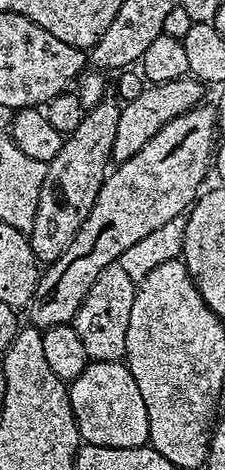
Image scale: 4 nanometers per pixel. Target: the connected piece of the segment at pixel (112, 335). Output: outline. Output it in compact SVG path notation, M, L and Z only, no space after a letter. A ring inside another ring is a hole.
M121 260L108 263L108 267L104 267L104 271L96 275L92 291L88 291L84 303L80 303L80 311L76 311L72 322L91 361L122 361L126 355L129 316L132 315L133 300L138 287L122 264Z

